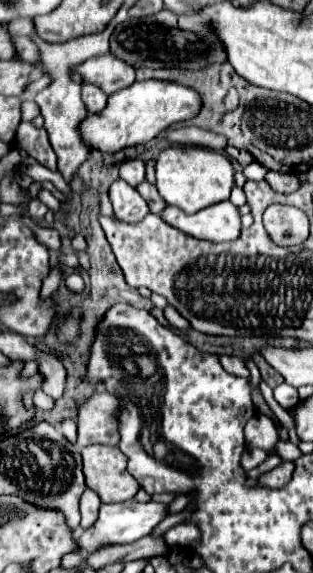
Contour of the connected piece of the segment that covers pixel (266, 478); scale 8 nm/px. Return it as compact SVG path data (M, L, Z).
M284 459L284 461L282 461L278 467L274 467L272 471L262 473L260 479L258 479L258 483L260 483L260 485L268 485L268 487L284 487L284 485L290 481L292 473L294 473L294 461L286 461L286 459Z

